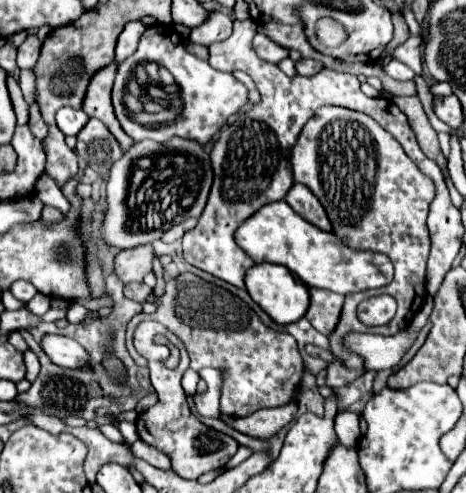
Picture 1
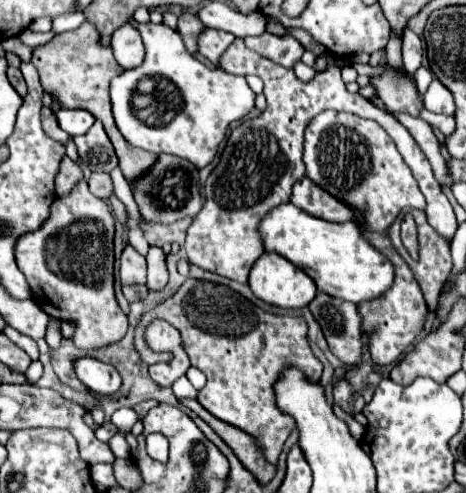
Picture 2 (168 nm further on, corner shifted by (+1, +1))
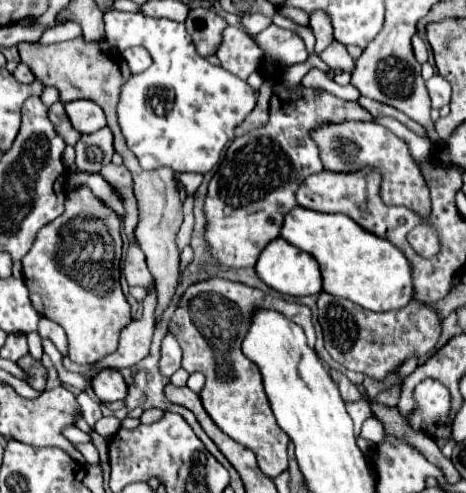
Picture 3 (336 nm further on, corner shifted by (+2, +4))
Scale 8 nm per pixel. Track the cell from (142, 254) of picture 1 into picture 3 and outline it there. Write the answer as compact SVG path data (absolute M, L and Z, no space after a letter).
M130 244L126 260L124 260L124 276L130 286L142 286L142 288L154 286L154 278L146 266L144 252L134 244Z

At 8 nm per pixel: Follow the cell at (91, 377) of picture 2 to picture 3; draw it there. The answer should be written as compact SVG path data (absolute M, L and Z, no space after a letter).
M102 370L96 378L92 378L92 390L100 402L116 402L128 396L128 386L118 370Z

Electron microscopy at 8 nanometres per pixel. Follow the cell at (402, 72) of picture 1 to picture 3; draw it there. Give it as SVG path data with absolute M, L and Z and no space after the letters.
M332 42L322 54L320 58L334 70L334 68L342 68L344 72L352 72L354 70L354 58L348 54L346 46L340 42Z

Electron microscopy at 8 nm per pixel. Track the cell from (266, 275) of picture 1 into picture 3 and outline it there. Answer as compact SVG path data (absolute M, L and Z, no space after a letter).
M276 238L272 240L260 254L258 264L256 264L256 272L258 276L272 286L274 290L288 294L288 296L310 296L310 294L320 294L322 292L322 276L320 276L320 266L316 262L314 256L310 256L308 252L292 246L290 242L286 242L284 238Z

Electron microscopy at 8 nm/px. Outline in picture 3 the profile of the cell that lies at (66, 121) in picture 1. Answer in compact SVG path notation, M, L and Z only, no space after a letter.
M74 100L66 104L66 114L76 130L84 132L96 132L106 126L106 118L102 108L92 100Z

